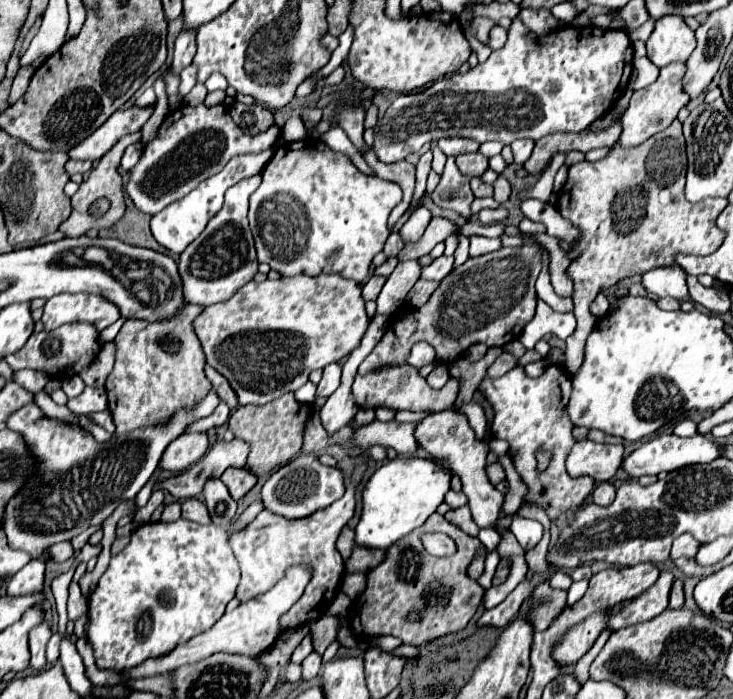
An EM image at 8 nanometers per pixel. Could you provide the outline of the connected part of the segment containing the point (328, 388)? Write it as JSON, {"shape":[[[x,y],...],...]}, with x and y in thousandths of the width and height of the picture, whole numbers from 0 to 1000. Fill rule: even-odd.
{"shape":[[[449,519],[443,528],[441,528],[441,539],[432,551],[432,565],[454,565],[454,559],[462,554],[465,548],[465,519]]]}

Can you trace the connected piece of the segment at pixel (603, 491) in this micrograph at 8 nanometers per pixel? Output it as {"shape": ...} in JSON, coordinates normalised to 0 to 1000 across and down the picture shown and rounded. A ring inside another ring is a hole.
{"shape":[[[834,688],[817,691],[817,694],[812,697],[806,714],[809,714],[809,720],[814,720],[814,722],[831,722],[831,720],[836,720],[836,714],[839,714],[839,694],[836,694]]]}

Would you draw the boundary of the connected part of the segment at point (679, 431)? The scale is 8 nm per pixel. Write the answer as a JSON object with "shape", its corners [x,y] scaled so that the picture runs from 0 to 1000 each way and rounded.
{"shape":[[[932,599],[932,602],[926,602],[918,619],[926,622],[926,625],[948,625],[948,622],[954,622],[951,605],[948,605],[945,599]]]}

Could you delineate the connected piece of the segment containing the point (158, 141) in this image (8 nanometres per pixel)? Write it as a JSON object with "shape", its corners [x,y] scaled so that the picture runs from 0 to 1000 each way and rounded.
{"shape":[[[244,150],[217,182],[217,193],[198,210],[190,233],[179,242],[179,256],[171,265],[184,296],[195,305],[211,308],[236,288],[261,276],[274,259],[299,247],[318,225],[332,219],[359,219],[381,202],[383,185],[367,182],[353,193],[334,193],[318,176],[307,150]]]}

